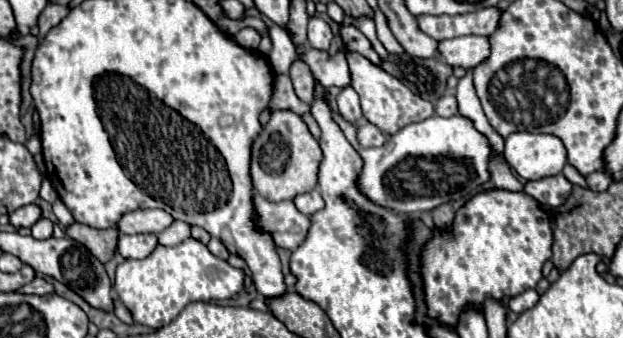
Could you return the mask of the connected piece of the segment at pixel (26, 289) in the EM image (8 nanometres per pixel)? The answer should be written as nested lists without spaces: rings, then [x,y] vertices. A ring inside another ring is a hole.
[[[36,277],[36,279],[34,279],[34,281],[30,281],[28,285],[20,287],[16,293],[36,293],[36,295],[48,295],[48,293],[52,293],[52,285],[50,285],[46,279]]]

